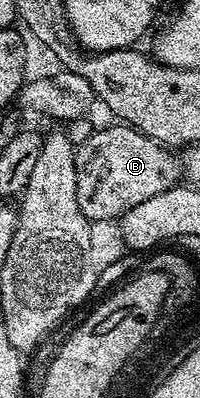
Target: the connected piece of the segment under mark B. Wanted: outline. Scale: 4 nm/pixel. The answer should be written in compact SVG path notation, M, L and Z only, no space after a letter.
M114 124L106 126L95 134L90 134L81 143L77 143L74 159L76 160L76 200L80 204L80 212L90 219L91 223L110 222L121 219L136 204L144 204L144 200L152 200L152 196L160 196L160 192L168 192L180 182L180 162L174 158L169 149L154 138L140 133L133 126Z

